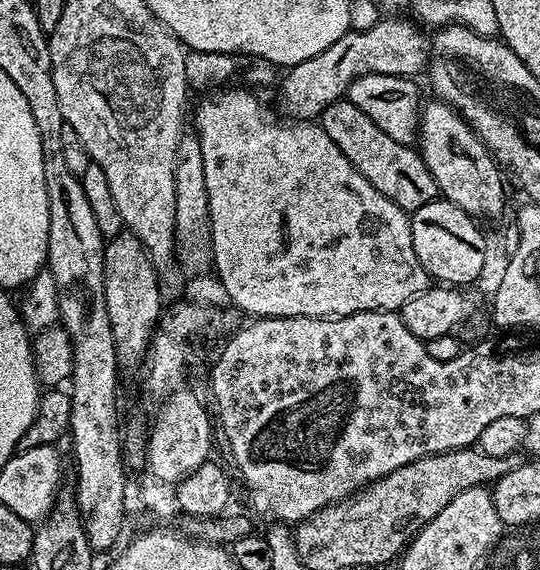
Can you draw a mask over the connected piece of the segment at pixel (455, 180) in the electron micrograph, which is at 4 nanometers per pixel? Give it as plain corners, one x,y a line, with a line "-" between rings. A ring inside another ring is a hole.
425,100
418,113
418,152
428,168
427,176
440,188
443,200
454,203
474,219
498,216
504,209
501,166
460,112
445,101
431,100

